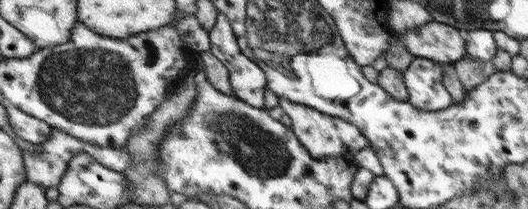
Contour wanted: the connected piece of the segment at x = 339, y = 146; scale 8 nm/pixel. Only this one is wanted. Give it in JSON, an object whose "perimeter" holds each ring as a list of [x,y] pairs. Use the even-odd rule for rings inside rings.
{"perimeter":[[[281,97],[281,107],[287,110],[287,113],[293,119],[295,133],[298,134],[299,139],[303,142],[314,158],[321,157],[343,157],[347,162],[353,163],[354,155],[359,153],[359,150],[371,147],[371,143],[367,141],[367,137],[355,127],[355,124],[349,121],[333,117],[327,113],[321,113],[317,109],[307,107],[299,102],[291,101],[291,98]]]}

